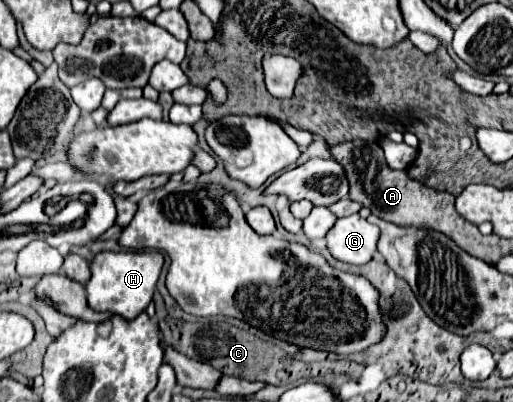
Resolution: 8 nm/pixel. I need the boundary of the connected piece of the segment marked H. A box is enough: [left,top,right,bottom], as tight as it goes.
[84,251,164,319]

